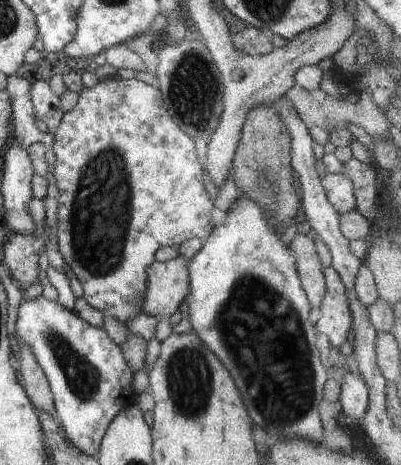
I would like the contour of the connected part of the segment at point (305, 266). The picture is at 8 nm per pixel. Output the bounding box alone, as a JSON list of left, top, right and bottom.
[290,234,326,307]

